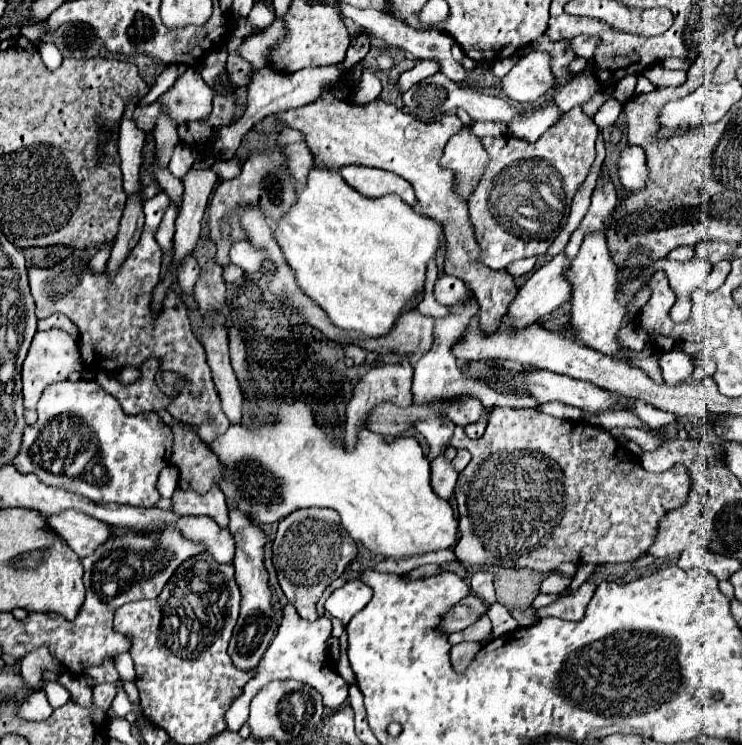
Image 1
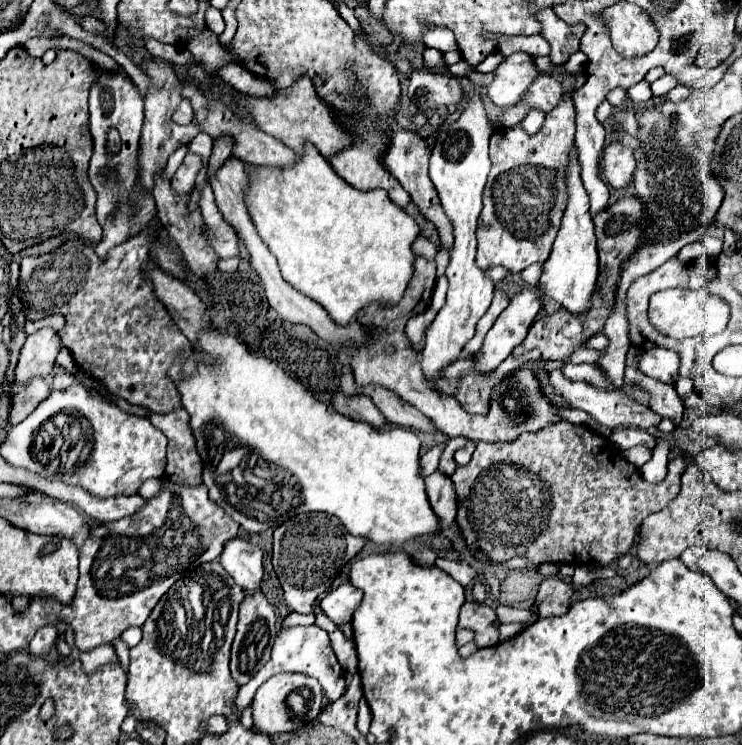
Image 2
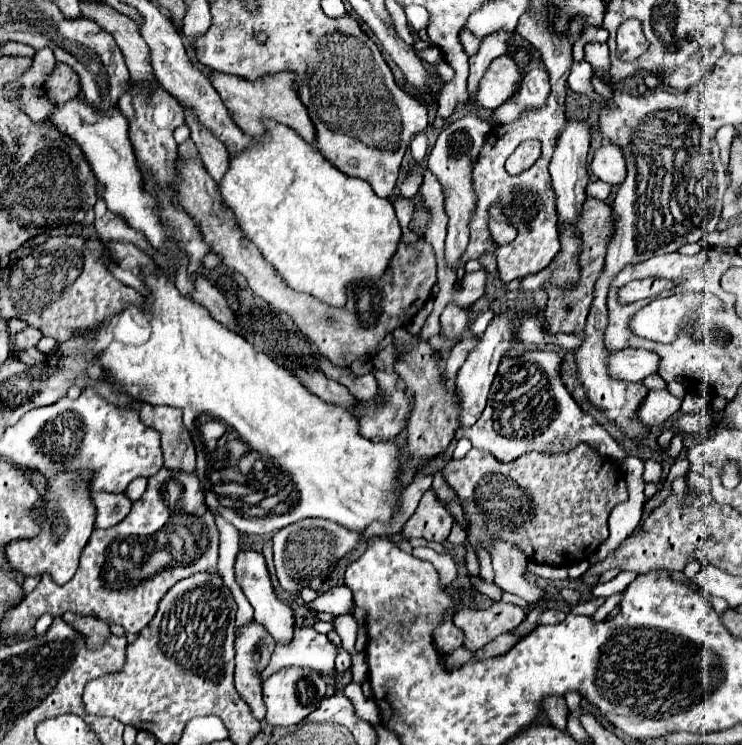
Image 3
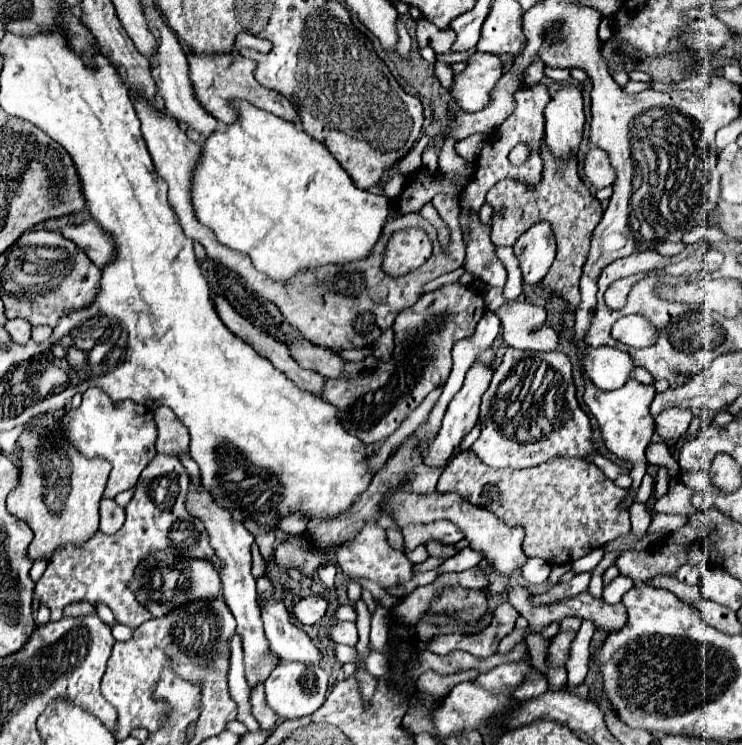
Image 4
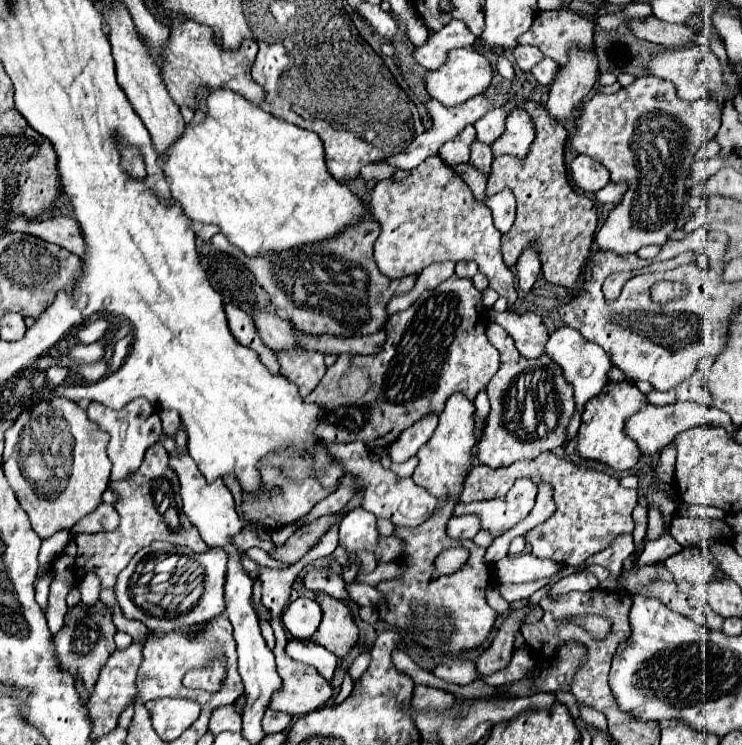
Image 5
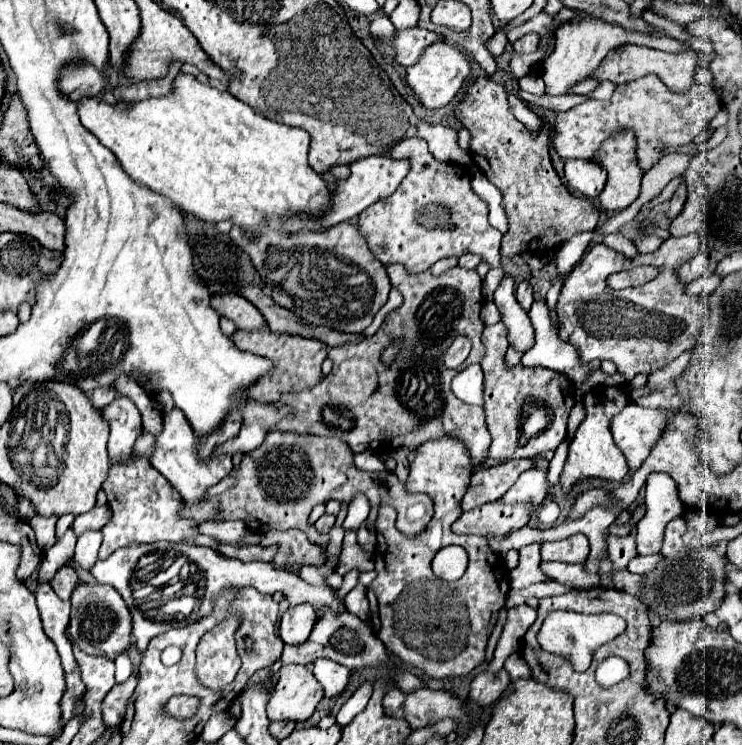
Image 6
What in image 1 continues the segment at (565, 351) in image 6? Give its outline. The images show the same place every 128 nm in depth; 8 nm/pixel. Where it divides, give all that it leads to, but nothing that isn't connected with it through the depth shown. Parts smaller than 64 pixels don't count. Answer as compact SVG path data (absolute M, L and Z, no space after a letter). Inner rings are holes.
M670 350L660 356L660 368L668 384L678 384L688 376L692 376L692 372L696 370L696 364L694 364L694 358L688 356L686 352Z

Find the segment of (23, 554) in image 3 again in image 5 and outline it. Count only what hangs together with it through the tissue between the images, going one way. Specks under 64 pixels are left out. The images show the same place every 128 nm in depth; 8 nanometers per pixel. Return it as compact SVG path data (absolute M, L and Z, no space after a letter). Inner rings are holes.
M72 400L36 404L24 410L6 432L2 468L34 532L42 540L60 530L72 530L76 522L94 512L102 502L112 468L104 448L106 442L108 436L94 424L88 424L86 412Z

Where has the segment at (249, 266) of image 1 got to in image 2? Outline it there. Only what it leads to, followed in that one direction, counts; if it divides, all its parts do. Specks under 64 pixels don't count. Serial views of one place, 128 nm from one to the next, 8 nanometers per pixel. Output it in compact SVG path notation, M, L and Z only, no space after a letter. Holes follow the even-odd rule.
M206 166L198 173L195 184L201 192L200 212L204 216L204 224L214 234L212 246L218 254L232 254L232 256L240 258L240 240L238 240L236 232L232 230L232 226L220 216L220 210L216 208L216 202L214 202L212 188L205 179Z

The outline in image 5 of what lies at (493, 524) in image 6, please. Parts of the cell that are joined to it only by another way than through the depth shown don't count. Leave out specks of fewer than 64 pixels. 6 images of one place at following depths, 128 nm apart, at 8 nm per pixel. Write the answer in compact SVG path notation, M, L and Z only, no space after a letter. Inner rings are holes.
M458 516L450 518L446 526L446 534L454 540L472 540L480 530L480 522L476 516Z

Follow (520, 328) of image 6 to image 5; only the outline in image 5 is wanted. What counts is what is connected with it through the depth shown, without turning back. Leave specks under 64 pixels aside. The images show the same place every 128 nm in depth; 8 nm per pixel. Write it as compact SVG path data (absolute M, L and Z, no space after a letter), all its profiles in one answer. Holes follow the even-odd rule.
M440 156L428 158L428 160L424 160L424 164L412 168L412 170L398 170L392 178L378 182L376 188L372 190L370 212L382 226L380 238L376 240L376 248L374 248L374 260L384 276L404 278L404 276L422 272L426 266L430 266L434 262L444 262L444 260L470 262L472 260L478 264L480 272L484 276L488 276L492 290L496 290L500 296L506 296L510 306L518 298L516 290L514 290L514 274L504 264L502 254L500 254L500 236L502 234L492 222L490 208L486 208L474 200L468 184L462 178L458 178L450 170L450 166L446 166L440 160Z

